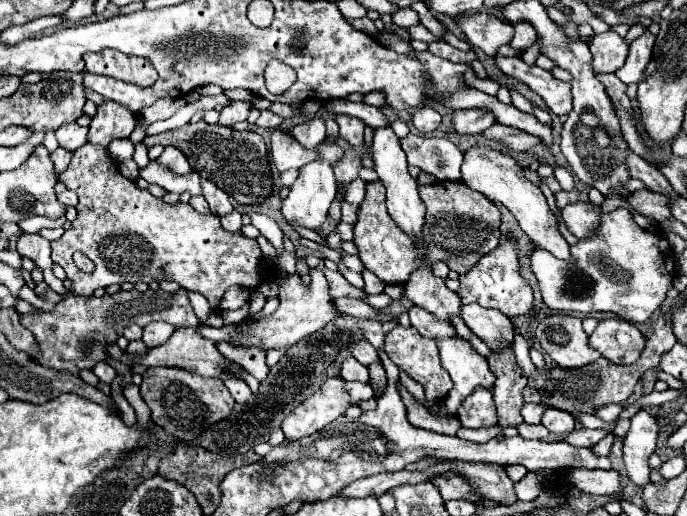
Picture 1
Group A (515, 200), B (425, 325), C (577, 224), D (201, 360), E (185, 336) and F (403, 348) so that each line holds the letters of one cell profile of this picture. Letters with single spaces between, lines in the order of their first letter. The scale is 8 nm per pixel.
A
B
C
D E
F

